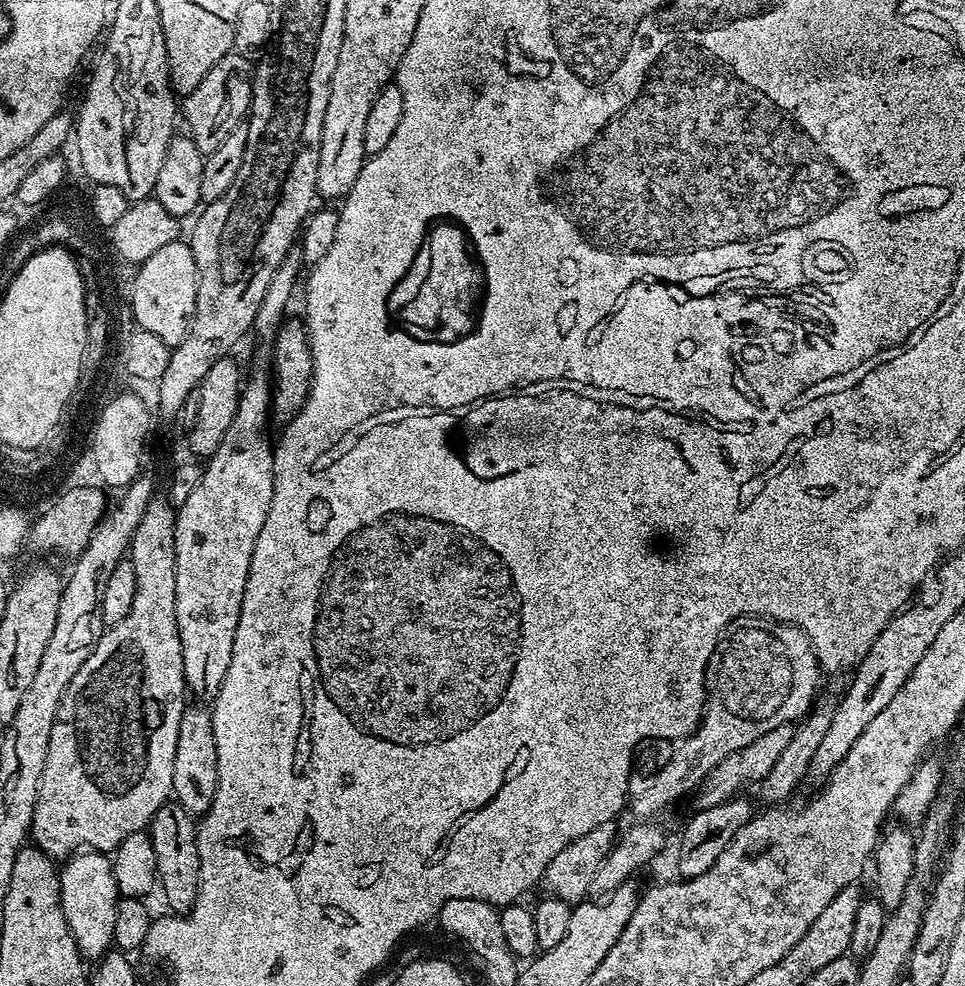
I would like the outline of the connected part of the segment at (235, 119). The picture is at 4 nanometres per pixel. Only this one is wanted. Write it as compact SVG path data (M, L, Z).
M235 50L228 52L216 63L214 70L198 82L197 88L182 100L182 124L185 124L187 135L191 136L194 146L202 153L218 150L218 146L235 130L241 127L242 121L247 117L252 107L252 74L254 64L247 56L240 56Z

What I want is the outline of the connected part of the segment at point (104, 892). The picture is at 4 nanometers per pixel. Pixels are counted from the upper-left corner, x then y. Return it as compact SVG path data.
M80 850L63 861L60 873L60 901L66 926L76 939L76 945L85 961L95 962L113 947L114 910L121 894L114 882L112 861L103 852Z

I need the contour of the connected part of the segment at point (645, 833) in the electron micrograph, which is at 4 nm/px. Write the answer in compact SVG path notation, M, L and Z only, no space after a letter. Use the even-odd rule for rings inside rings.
M740 616L737 620L731 620L728 625L724 628L724 633L720 636L720 640L714 646L714 654L710 654L710 662L706 666L706 674L704 675L704 686L706 689L706 699L704 702L704 711L700 718L700 723L696 725L696 728L692 733L683 740L679 741L676 753L669 758L664 764L664 769L656 776L656 781L637 798L636 801L633 799L630 804L630 812L637 816L640 821L637 824L632 824L629 828L621 827L616 837L616 845L610 850L610 854L606 854L606 858L602 858L602 866L598 866L598 871L594 874L594 879L590 882L590 890L588 891L589 897L592 898L603 898L610 895L614 890L618 890L618 886L629 883L633 879L632 875L635 874L639 868L644 868L656 855L660 852L660 847L664 844L664 828L659 824L658 821L652 820L659 812L667 810L671 804L676 804L684 795L695 793L699 789L700 785L703 784L707 776L709 776L714 770L714 766L718 766L718 762L722 762L724 758L730 758L730 754L734 754L738 750L742 750L746 746L750 746L750 742L757 741L758 738L762 738L762 734L766 734L770 730L778 730L778 726L783 724L792 724L793 722L799 721L801 718L808 715L814 701L817 699L818 691L816 687L820 684L820 676L822 677L822 669L820 663L816 661L816 651L812 649L812 639L809 638L794 624L784 624L780 620L769 620L766 616Z

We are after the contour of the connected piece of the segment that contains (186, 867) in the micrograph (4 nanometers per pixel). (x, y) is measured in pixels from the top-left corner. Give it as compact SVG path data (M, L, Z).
M169 802L154 814L150 825L150 835L154 842L156 859L156 878L159 891L164 891L164 900L168 903L167 911L172 914L191 912L198 898L200 885L200 859L196 841L197 821L181 804Z

